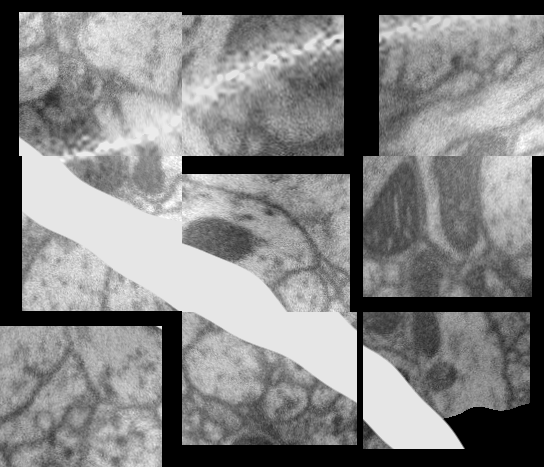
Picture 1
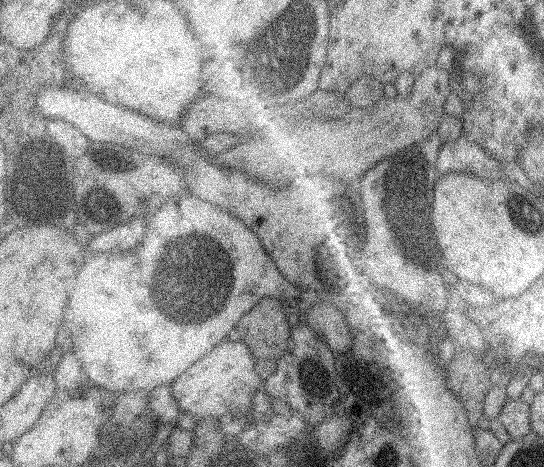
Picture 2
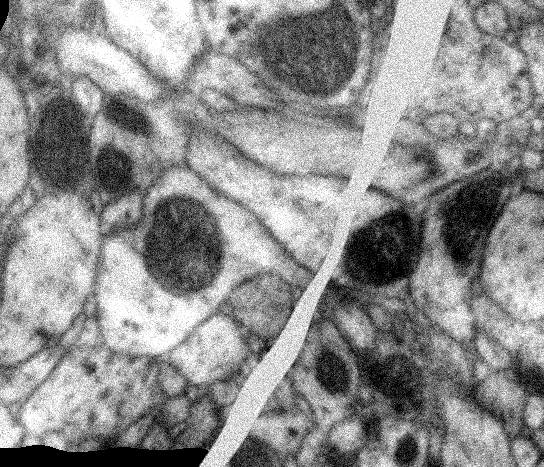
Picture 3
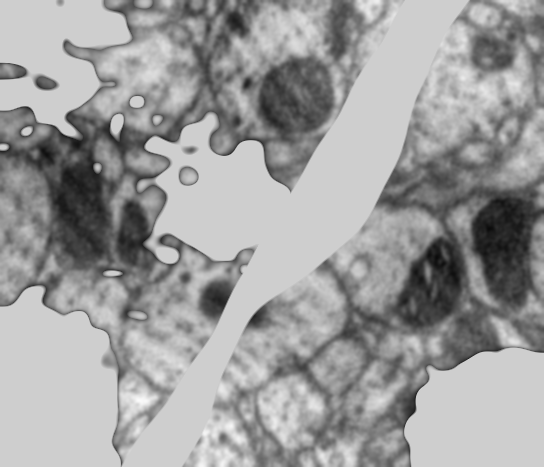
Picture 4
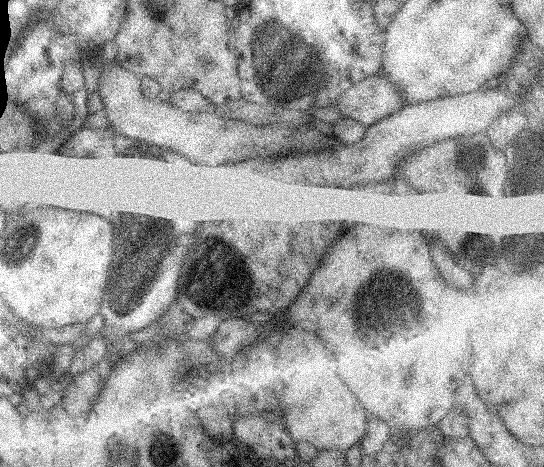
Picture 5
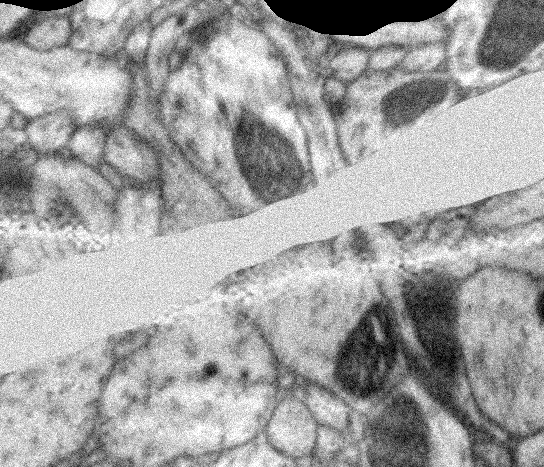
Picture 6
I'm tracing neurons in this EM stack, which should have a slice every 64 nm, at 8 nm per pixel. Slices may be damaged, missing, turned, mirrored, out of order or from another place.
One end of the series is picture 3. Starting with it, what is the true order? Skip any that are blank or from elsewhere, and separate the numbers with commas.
3, 2, 5, 1, 4, 6

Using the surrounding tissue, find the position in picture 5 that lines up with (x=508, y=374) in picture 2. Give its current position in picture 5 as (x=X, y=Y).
(x=45, y=397)

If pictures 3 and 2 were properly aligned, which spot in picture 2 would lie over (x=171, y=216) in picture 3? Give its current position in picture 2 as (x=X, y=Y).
(x=187, y=253)

